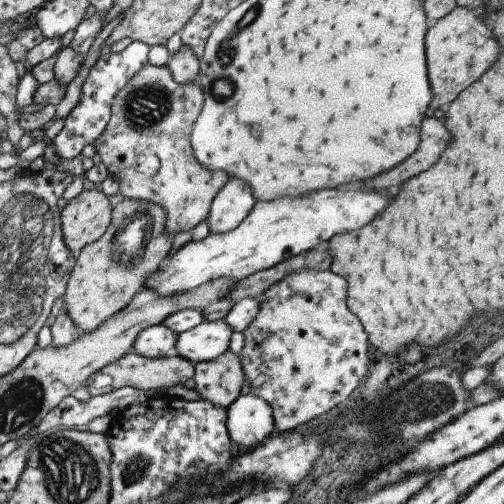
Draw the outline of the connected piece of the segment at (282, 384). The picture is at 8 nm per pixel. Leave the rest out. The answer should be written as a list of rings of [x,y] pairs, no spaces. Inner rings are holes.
[[[298,270],[298,272],[288,274],[280,282],[276,282],[272,288],[268,288],[266,292],[257,298],[259,300],[259,311],[254,320],[247,324],[246,330],[243,332],[245,343],[240,351],[239,359],[245,374],[245,382],[250,384],[251,393],[265,400],[271,406],[276,433],[285,433],[286,431],[294,431],[296,428],[305,427],[310,420],[330,412],[334,406],[344,402],[358,388],[358,384],[368,376],[368,368],[371,366],[368,359],[369,336],[364,330],[360,319],[355,314],[352,314],[352,311],[348,308],[347,292],[346,280],[339,275],[333,274],[331,270]]]

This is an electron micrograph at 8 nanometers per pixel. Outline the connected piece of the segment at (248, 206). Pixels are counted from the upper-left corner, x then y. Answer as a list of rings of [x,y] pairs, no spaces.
[[[229,178],[224,188],[216,194],[210,213],[208,228],[210,234],[226,234],[239,226],[255,206],[252,188],[240,178]]]

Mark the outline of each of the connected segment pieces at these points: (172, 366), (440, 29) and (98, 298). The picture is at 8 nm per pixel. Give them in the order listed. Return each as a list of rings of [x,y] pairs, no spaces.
[[[130,352],[122,358],[104,365],[100,370],[86,379],[84,385],[92,397],[105,395],[122,387],[136,387],[144,390],[158,390],[159,388],[172,388],[176,384],[183,384],[195,375],[195,363],[178,356],[160,357],[151,359],[138,353]]]
[[[456,7],[428,30],[425,50],[428,79],[432,88],[430,111],[442,109],[440,106],[450,104],[466,86],[476,82],[498,58],[500,46],[483,22],[486,11],[486,7],[478,11]]]
[[[123,199],[113,208],[107,231],[77,255],[64,295],[64,308],[82,333],[95,331],[102,322],[119,313],[143,288],[144,281],[156,272],[172,250],[174,235],[165,231],[166,214],[162,207],[150,201]]]

